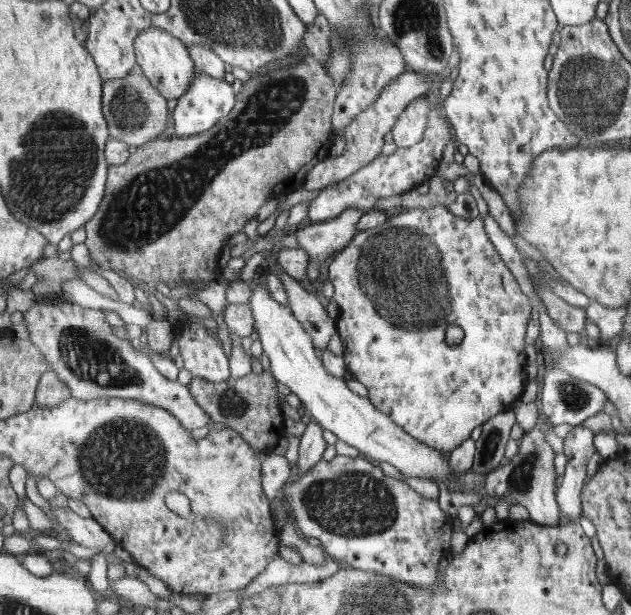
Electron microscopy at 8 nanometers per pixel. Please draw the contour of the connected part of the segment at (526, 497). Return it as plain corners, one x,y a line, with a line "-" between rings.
541,417
532,431
526,431
518,441
518,452
512,460
507,460
501,468
488,475
488,495
490,502
504,493
510,493
513,503
520,504
528,512
529,522
552,528
559,526
558,509
554,503
555,470
552,464
553,451
544,440
545,430
551,424

